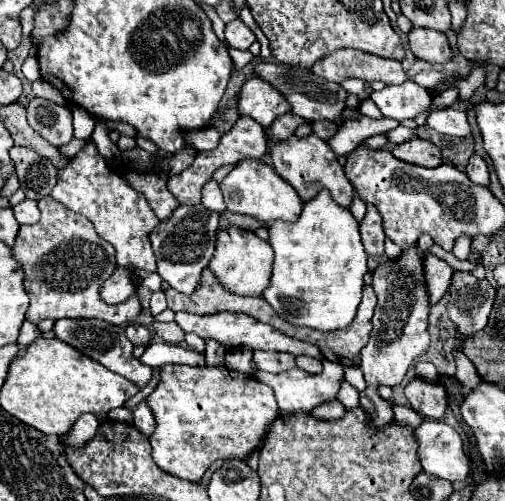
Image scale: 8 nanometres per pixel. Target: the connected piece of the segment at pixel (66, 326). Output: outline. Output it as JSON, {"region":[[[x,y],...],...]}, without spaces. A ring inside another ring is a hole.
{"region":[[[59,319],[55,323],[53,331],[57,333],[57,339],[73,345],[75,349],[85,353],[93,361],[105,365],[113,373],[127,377],[129,381],[137,383],[139,387],[145,387],[149,383],[151,367],[143,365],[139,359],[133,357],[133,343],[125,337],[125,327],[117,327],[117,325],[111,325],[111,323],[99,321],[99,319]]]}

